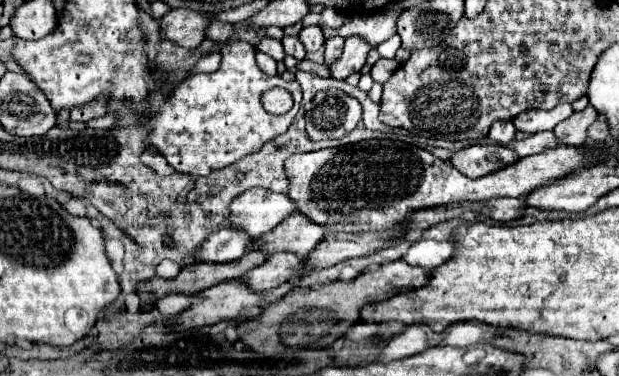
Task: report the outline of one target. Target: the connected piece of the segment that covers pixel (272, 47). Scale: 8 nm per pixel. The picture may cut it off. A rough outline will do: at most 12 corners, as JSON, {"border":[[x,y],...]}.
{"border":[[263,37],[257,49],[282,61],[286,56],[281,41]]}

